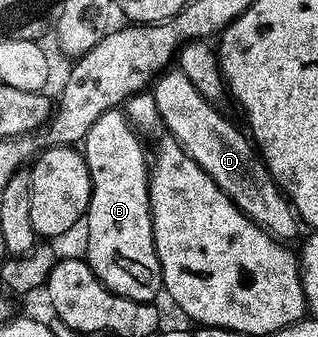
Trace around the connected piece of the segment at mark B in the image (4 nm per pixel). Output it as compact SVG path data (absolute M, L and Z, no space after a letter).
M115 110L100 114L88 130L84 141L86 165L90 171L90 204L86 207L88 220L88 250L85 261L92 274L105 288L118 296L123 296L145 304L157 301L162 287L162 271L152 234L152 214L150 213L150 160L148 148L142 145L143 137L131 124L125 111Z

